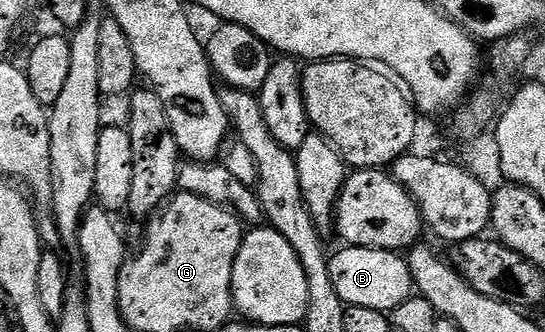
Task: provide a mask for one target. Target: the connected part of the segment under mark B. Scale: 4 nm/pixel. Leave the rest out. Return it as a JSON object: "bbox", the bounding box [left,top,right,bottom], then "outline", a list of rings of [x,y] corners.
{"bbox":[330,246,415,312],"outline":[[[346,246],[339,254],[330,254],[330,275],[332,284],[340,300],[347,306],[359,306],[360,308],[376,308],[383,312],[396,309],[404,300],[408,300],[415,293],[414,277],[410,271],[410,263],[401,253],[393,250],[377,250],[367,246]]]}

